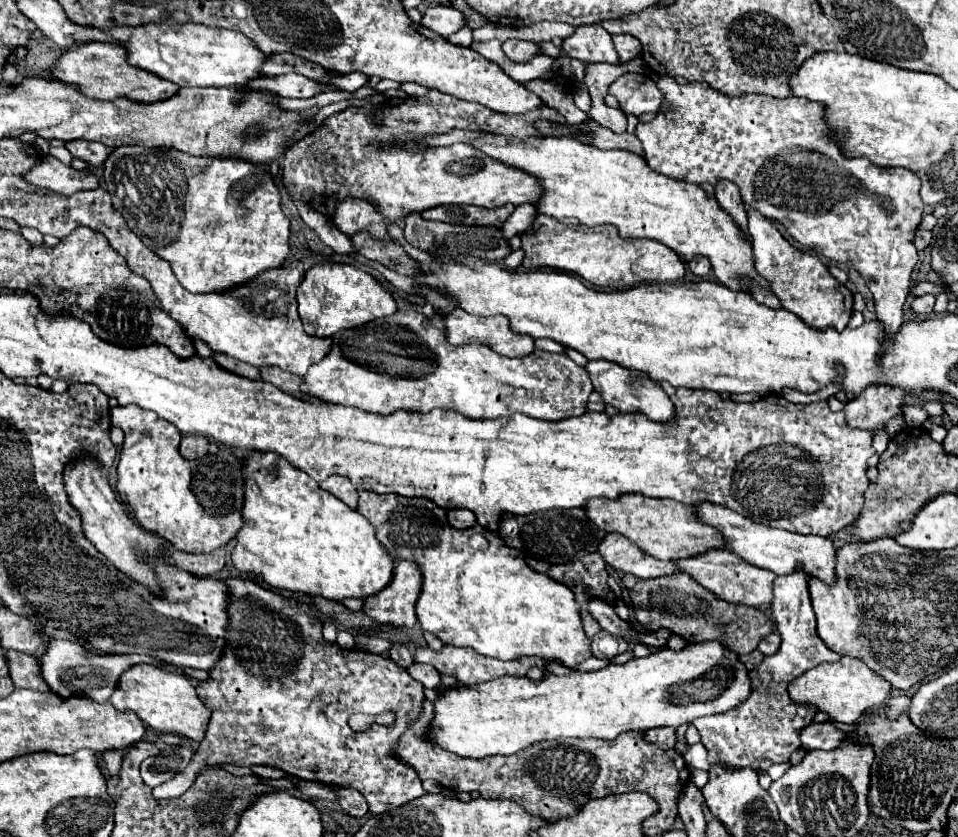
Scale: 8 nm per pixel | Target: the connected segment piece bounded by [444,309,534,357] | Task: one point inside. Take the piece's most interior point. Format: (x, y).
(461, 327)

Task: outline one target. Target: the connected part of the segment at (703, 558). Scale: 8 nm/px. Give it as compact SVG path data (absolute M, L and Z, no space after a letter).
M714 549L710 553L690 557L690 559L682 559L682 561L676 561L676 563L690 577L694 577L702 587L710 589L712 593L716 593L724 601L730 601L730 603L736 603L736 605L746 605L746 607L762 607L762 605L768 605L772 601L774 573L760 569L756 565L750 565L748 561L744 561L742 557L738 557L736 553L732 553L728 549Z

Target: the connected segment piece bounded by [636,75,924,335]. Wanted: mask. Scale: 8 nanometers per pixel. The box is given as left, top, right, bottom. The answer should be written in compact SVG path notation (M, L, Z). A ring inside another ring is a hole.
M668 75L656 77L656 85L664 93L664 103L660 105L660 111L658 111L654 121L636 125L636 137L642 141L642 147L646 151L644 159L646 159L648 167L654 169L656 173L662 173L666 177L674 177L674 179L680 179L680 181L688 181L688 183L712 183L712 185L716 185L716 181L720 181L720 179L728 179L728 181L736 183L740 187L740 195L742 195L742 201L746 203L746 207L754 207L764 217L768 217L770 221L782 223L786 227L786 231L792 235L792 239L798 241L802 247L808 247L808 249L816 251L818 255L832 259L836 263L854 265L856 271L866 279L866 285L874 295L876 321L882 323L886 335L898 333L900 325L904 323L902 307L904 307L904 301L906 301L906 295L908 295L908 289L910 289L910 275L912 275L912 269L918 261L918 253L916 253L916 247L914 247L914 233L916 233L916 229L922 221L922 213L924 213L924 205L922 205L922 199L920 199L920 193L918 193L920 191L918 175L914 175L912 171L908 171L904 167L882 169L882 167L876 167L874 163L870 163L868 159L846 159L840 153L838 145L834 145L834 141L828 137L830 131L824 123L824 107L820 103L804 101L804 99L798 99L798 97L770 97L770 95L754 95L754 93L730 97L730 95L724 95L724 93L712 89L706 83L678 85Z

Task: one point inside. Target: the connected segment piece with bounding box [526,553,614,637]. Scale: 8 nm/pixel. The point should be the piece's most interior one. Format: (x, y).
(586, 577)

